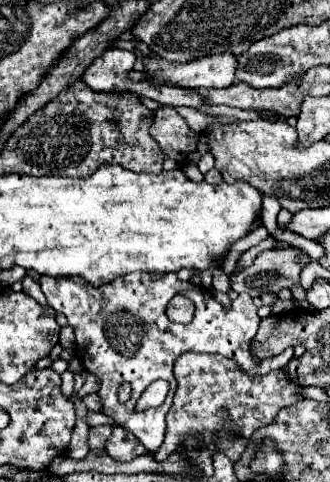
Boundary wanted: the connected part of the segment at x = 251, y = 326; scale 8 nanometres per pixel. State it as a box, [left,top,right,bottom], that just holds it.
[40,273,294,451]

